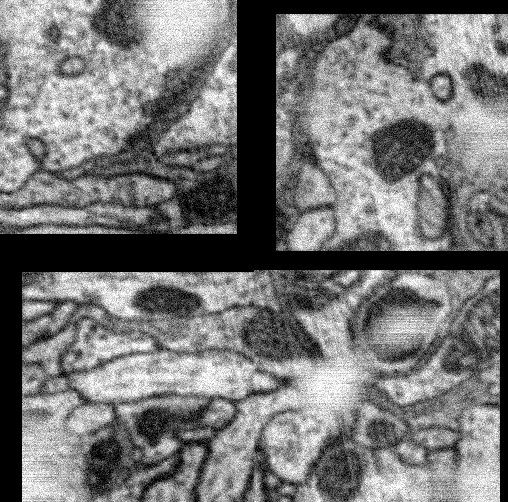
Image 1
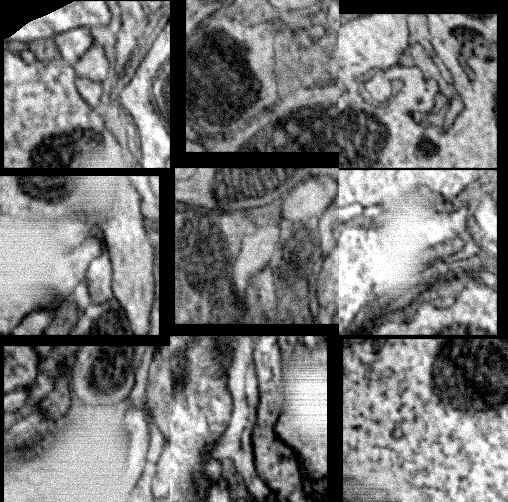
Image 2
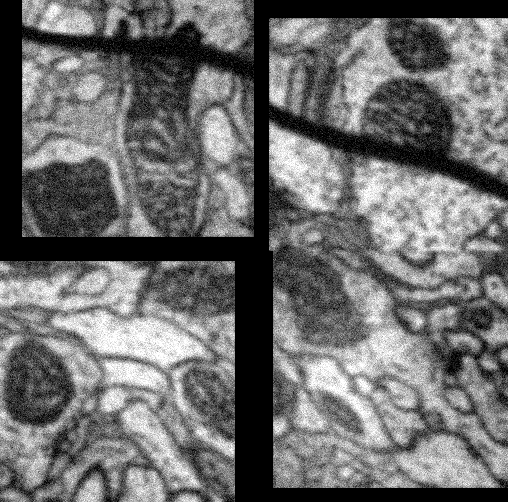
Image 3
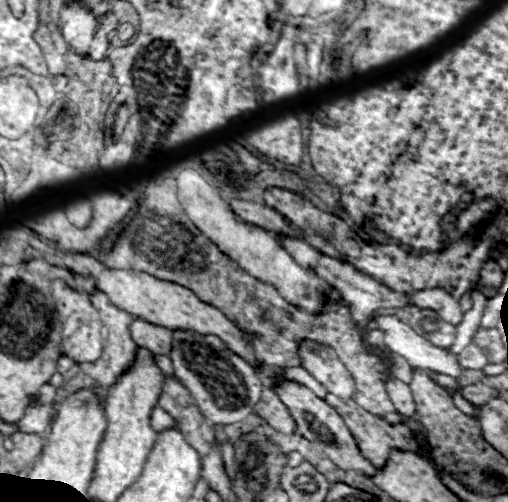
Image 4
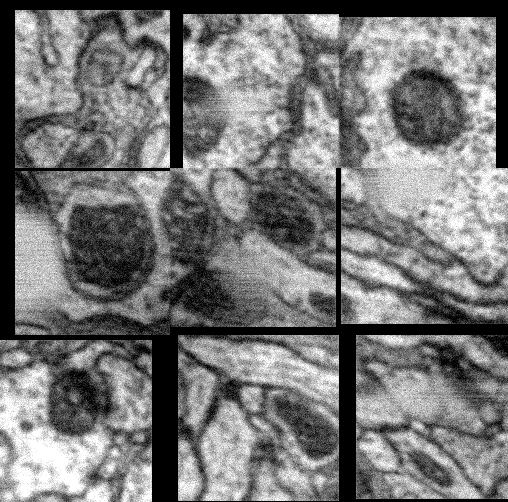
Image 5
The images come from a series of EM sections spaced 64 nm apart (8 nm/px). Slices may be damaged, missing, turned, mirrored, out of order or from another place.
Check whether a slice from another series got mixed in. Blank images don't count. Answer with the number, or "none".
none

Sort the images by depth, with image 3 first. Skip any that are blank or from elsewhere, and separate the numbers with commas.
3, 2, 4, 5, 1

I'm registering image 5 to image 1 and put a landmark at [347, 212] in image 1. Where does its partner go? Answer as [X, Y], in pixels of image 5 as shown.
[204, 168]

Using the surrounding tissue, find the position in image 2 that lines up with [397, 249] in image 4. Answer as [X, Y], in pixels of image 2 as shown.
[293, 454]

